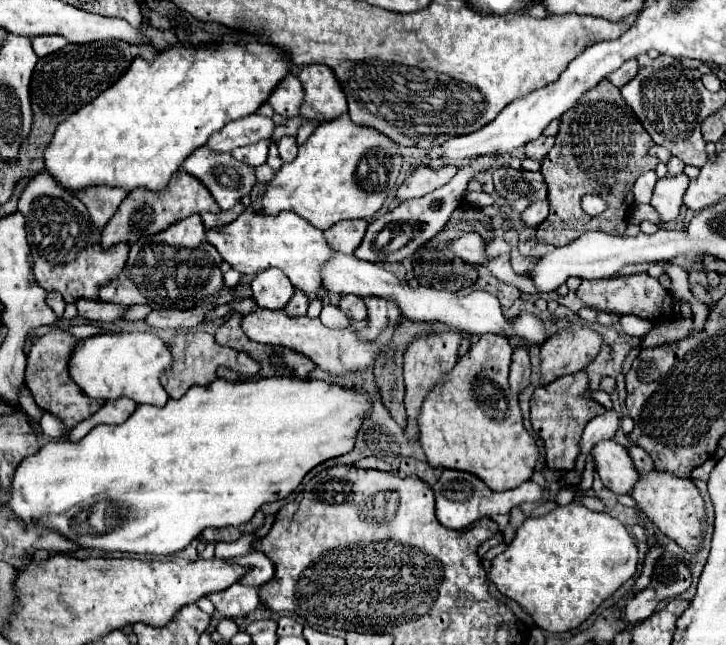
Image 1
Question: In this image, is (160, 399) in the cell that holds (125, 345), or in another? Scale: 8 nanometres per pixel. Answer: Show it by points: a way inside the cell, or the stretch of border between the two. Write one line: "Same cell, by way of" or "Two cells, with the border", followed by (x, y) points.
Same cell, by way of (146, 387)

